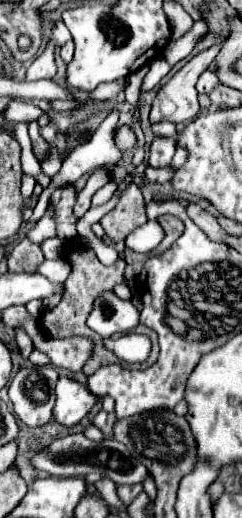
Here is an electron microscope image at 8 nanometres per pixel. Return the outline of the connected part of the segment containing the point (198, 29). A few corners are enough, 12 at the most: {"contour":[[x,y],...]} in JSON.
{"contour":[[205,19],[165,49],[167,63],[173,65],[193,51],[195,41],[207,33]]}

